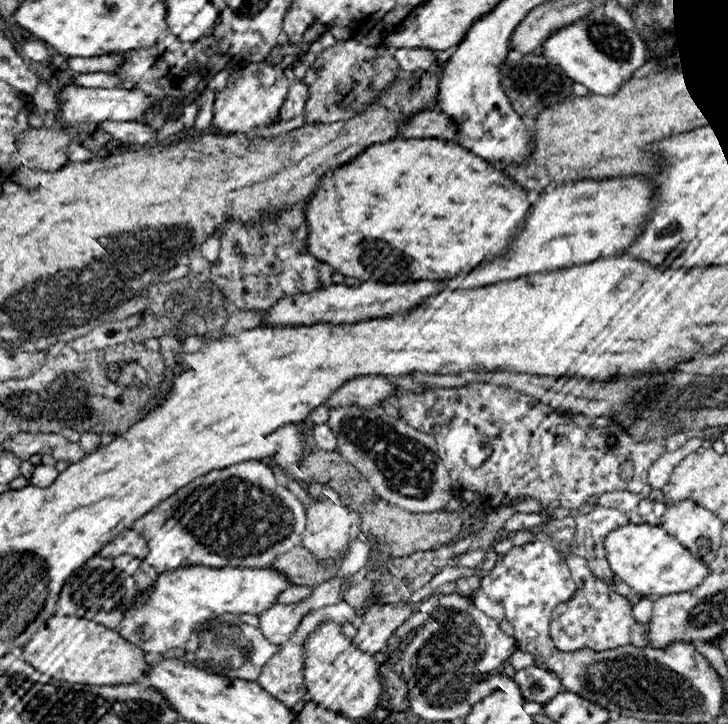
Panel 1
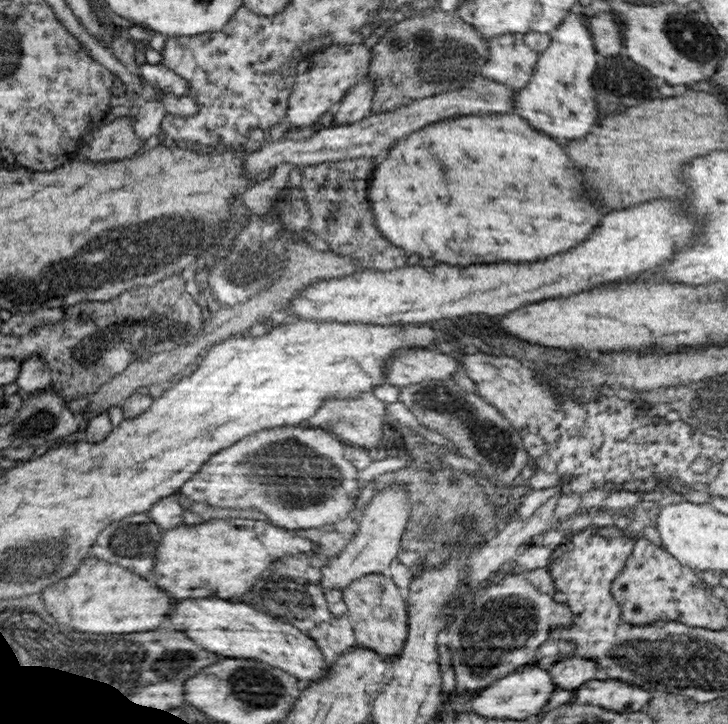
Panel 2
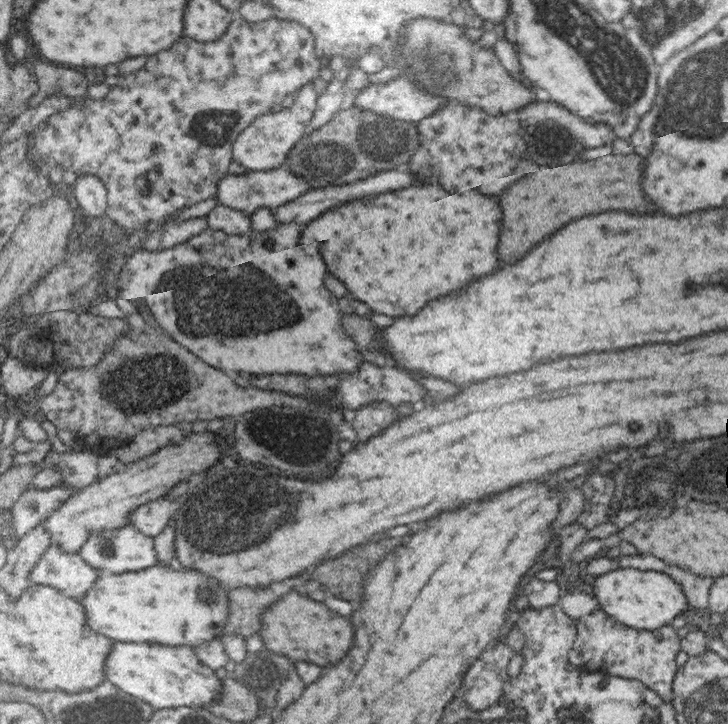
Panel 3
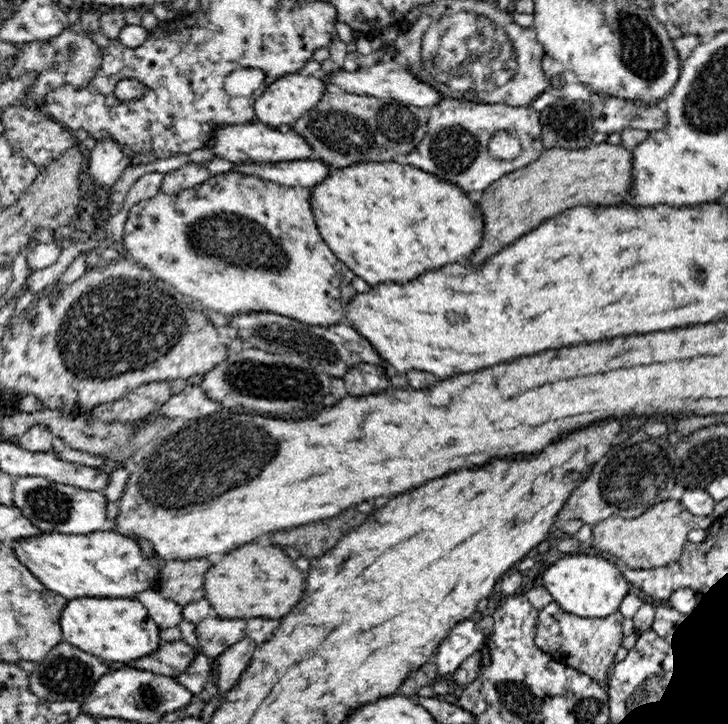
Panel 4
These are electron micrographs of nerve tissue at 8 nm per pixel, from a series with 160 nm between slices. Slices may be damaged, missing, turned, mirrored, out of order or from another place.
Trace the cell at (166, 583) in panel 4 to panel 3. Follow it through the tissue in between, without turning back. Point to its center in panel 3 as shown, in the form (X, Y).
(245, 605)

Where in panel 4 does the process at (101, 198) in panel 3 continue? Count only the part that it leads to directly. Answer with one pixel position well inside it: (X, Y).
(108, 161)

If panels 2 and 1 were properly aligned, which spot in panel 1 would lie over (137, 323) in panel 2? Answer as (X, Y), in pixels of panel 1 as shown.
(69, 368)

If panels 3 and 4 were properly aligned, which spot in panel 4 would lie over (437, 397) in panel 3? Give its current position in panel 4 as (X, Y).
(431, 384)

